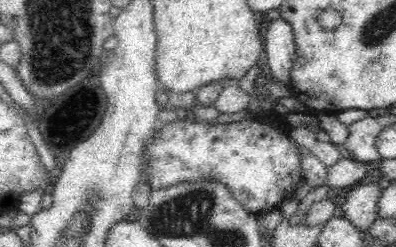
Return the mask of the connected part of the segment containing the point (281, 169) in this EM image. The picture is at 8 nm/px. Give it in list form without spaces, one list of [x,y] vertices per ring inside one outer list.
[[[253,117],[249,121],[231,123],[231,125],[219,125],[219,123],[203,125],[199,121],[197,123],[175,121],[171,125],[165,125],[151,139],[145,138],[143,144],[145,144],[145,151],[143,151],[145,159],[151,165],[151,169],[147,171],[151,175],[151,187],[148,187],[150,193],[180,185],[181,181],[195,181],[201,178],[216,179],[230,189],[239,205],[259,215],[263,209],[273,209],[283,199],[293,197],[295,189],[305,180],[299,154],[297,154],[299,145],[289,138],[288,134],[283,136],[277,133],[275,125],[273,129],[267,129],[267,125],[261,125],[261,117]]]

